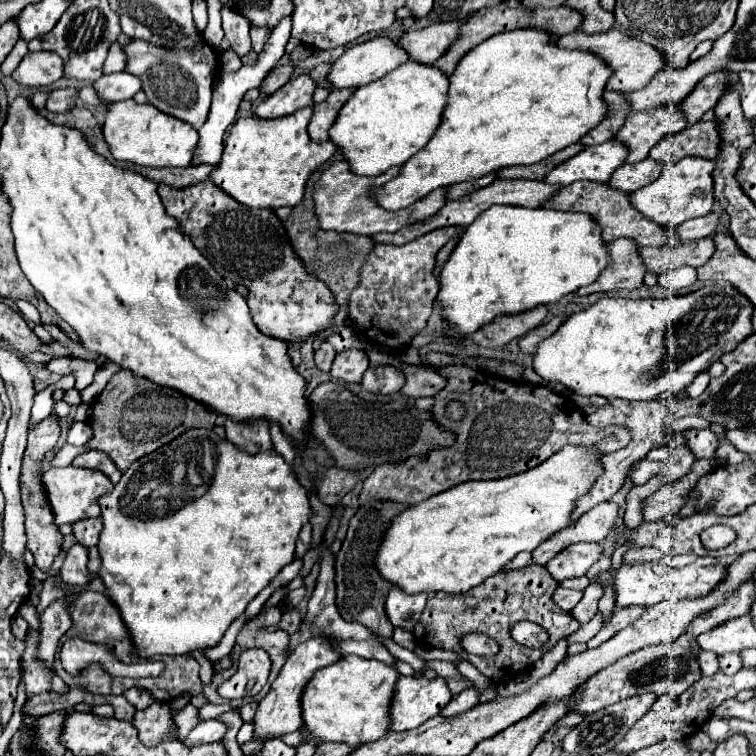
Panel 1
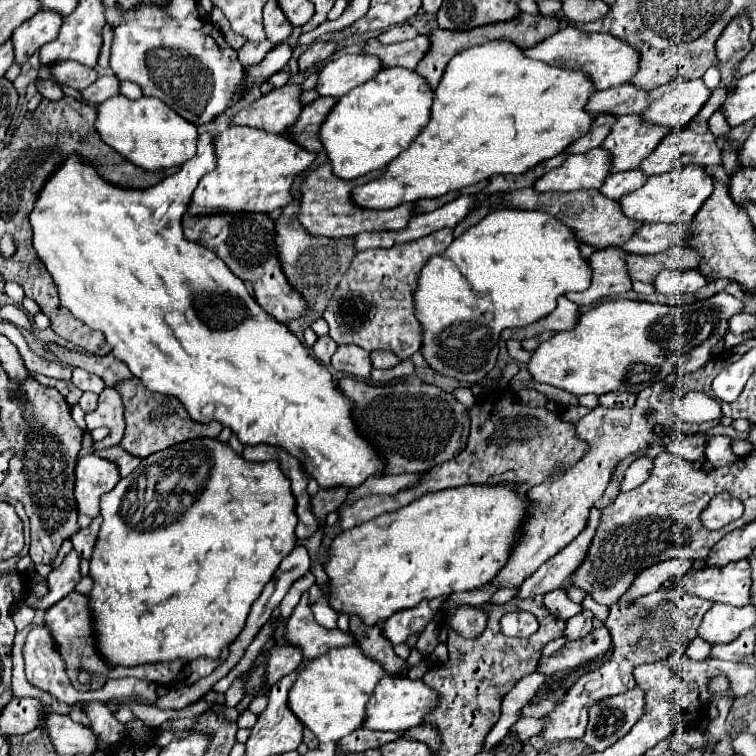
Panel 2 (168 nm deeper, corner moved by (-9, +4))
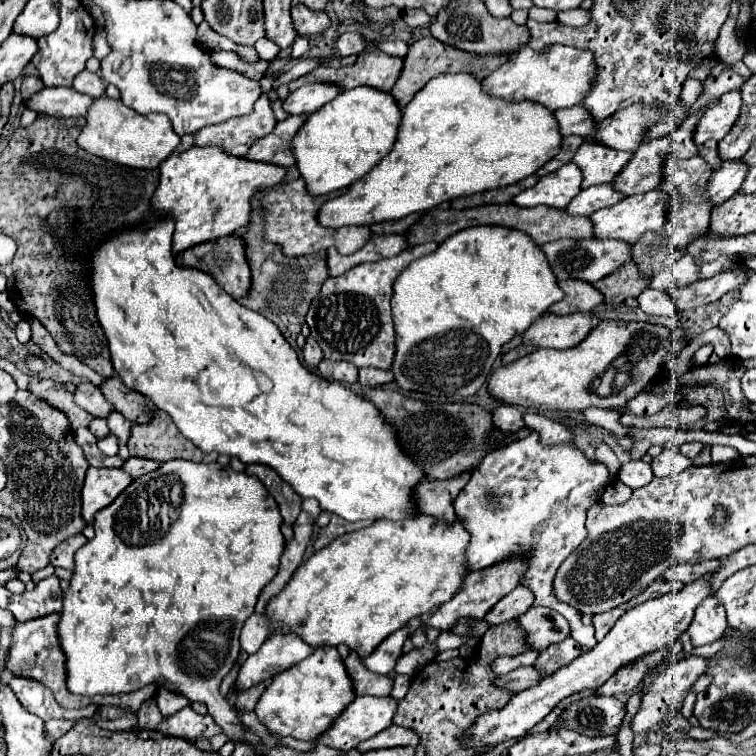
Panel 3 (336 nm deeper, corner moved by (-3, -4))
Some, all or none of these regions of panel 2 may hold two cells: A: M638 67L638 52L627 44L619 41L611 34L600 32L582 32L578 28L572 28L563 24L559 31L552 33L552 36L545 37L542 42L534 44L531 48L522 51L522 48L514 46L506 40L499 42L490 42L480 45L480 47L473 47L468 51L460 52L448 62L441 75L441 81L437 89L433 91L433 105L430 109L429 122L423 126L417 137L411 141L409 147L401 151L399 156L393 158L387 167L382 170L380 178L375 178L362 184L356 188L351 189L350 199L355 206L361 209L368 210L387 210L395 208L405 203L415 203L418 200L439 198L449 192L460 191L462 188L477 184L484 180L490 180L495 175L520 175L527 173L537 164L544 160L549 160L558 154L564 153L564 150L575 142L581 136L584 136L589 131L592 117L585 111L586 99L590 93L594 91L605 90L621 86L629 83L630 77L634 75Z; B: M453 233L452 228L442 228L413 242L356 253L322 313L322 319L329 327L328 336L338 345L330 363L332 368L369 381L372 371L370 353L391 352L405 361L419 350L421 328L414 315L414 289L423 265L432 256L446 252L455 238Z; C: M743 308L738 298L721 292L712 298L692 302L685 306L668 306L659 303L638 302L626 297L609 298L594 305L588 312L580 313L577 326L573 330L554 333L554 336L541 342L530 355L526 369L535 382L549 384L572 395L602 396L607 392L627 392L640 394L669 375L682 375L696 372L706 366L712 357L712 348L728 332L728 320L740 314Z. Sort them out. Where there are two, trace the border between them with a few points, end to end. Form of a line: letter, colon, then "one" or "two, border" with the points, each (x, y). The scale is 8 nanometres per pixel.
A: two, border (524, 51), (528, 57), (538, 59), (551, 66), (578, 70), (589, 80), (594, 90)
B: two, border (338, 345), (354, 344), (370, 352)
C: one

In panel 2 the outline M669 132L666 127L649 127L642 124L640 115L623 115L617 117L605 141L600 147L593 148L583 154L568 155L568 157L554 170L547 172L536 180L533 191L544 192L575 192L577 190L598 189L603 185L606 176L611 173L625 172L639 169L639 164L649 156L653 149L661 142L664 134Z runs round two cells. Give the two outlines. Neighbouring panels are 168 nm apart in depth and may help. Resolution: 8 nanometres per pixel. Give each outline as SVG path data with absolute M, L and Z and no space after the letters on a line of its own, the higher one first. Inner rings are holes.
M640 115L617 117L605 141L600 145L609 153L612 173L639 169L639 164L661 142L666 127L649 127L642 124Z
M598 147L583 154L568 155L561 165L537 179L532 188L537 193L566 193L577 190L598 189L603 185L605 177L610 176L611 173L609 153Z

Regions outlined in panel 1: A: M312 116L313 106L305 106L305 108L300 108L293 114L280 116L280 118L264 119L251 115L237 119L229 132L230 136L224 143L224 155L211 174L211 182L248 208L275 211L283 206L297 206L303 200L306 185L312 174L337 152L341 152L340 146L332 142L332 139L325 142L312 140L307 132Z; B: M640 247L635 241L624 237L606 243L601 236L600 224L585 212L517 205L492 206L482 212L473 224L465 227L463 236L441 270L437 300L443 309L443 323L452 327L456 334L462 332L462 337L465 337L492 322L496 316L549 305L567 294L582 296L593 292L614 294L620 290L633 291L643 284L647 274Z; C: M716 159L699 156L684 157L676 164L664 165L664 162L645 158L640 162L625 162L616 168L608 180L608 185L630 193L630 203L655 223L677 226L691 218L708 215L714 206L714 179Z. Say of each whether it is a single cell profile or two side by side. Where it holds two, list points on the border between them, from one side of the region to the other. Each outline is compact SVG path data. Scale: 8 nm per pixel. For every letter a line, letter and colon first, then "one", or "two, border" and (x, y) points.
A: one
B: two, border (607, 243), (606, 247), (611, 261), (594, 281), (582, 285), (576, 292)
C: two, border (665, 165), (655, 179), (630, 193)

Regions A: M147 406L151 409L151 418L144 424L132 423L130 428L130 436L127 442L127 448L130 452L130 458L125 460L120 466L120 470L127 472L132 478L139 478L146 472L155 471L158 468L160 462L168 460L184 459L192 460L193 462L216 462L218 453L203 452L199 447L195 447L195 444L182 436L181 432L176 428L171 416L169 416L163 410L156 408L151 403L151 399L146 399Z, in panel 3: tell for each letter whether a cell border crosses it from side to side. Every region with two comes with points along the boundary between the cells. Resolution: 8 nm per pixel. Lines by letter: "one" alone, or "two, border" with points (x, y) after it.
A: two, border (130, 457), (144, 457), (159, 463)

